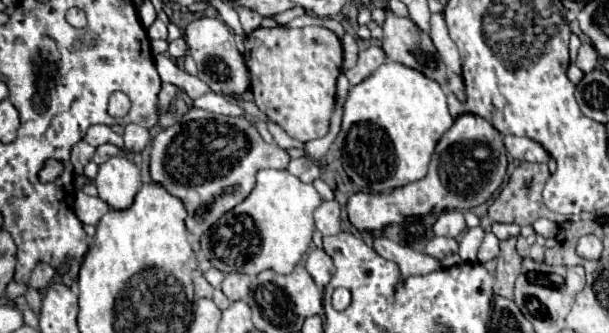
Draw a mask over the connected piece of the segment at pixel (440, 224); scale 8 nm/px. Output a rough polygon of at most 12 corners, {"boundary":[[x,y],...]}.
{"boundary":[[444,211],[434,233],[458,237],[466,229],[462,211]]}

